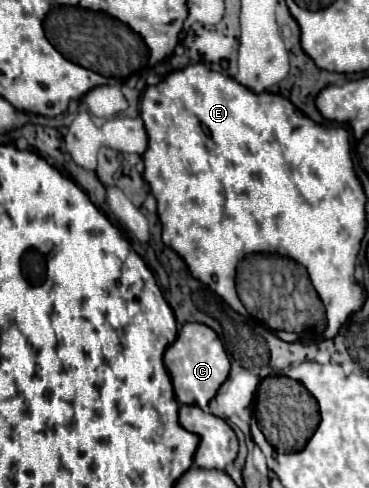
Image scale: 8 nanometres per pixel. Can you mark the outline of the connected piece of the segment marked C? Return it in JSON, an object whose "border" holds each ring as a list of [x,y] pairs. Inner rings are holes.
{"border":[[[194,322],[182,326],[176,342],[164,354],[164,364],[172,378],[176,398],[182,404],[194,404],[206,412],[208,412],[208,402],[216,396],[218,388],[230,374],[230,360],[222,342],[218,340],[218,334],[212,328]]]}

